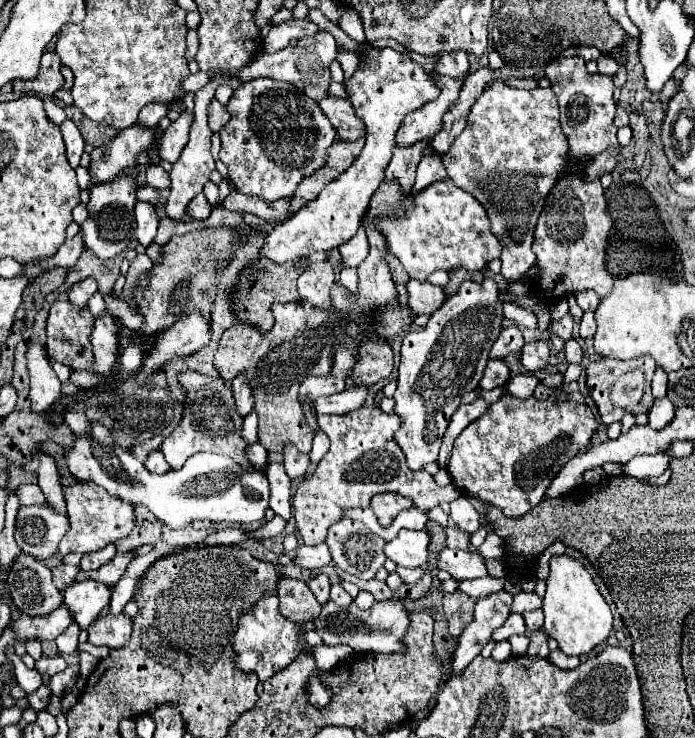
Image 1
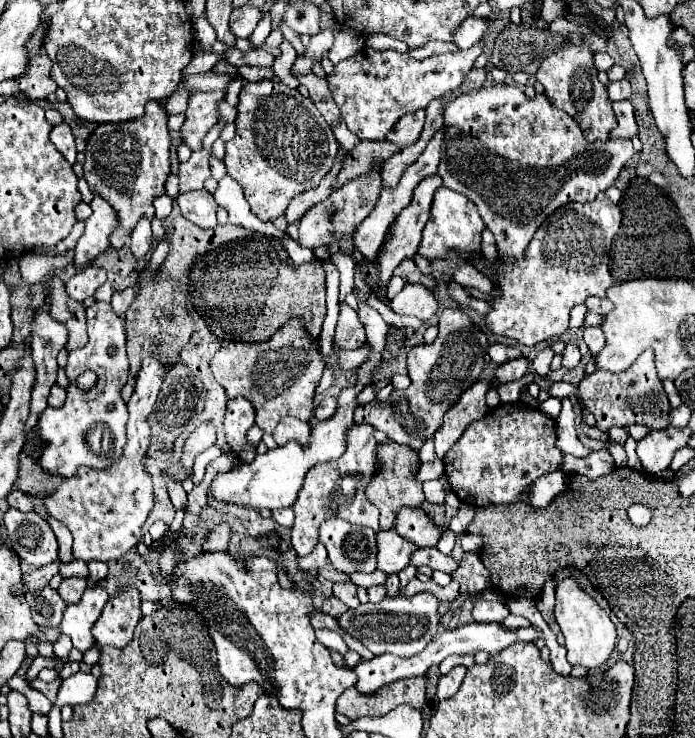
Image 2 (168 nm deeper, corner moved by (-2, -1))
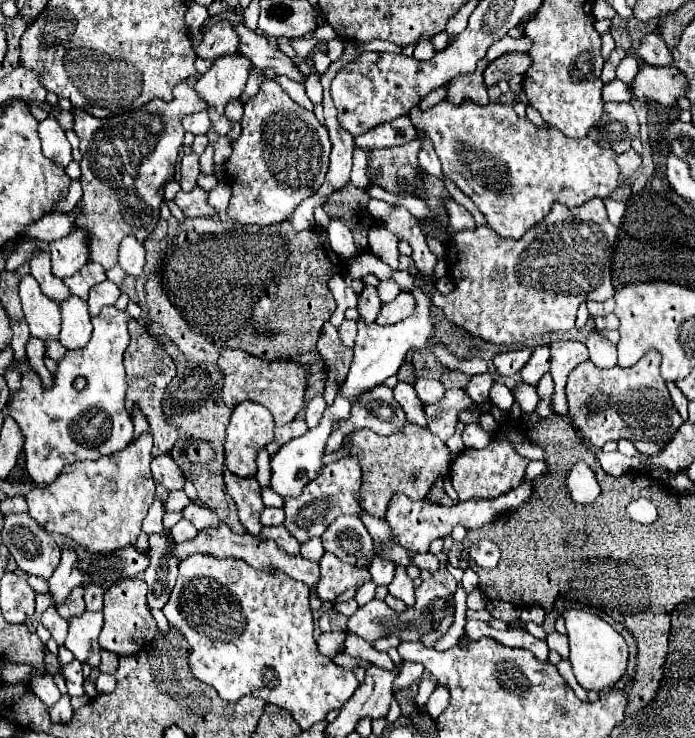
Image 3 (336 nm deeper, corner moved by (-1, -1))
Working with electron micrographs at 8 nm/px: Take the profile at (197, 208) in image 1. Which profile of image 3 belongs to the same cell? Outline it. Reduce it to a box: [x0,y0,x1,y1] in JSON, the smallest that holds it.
[174,188,212,218]

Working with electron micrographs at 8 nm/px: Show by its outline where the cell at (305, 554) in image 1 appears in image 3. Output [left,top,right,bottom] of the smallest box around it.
[300,538,324,562]

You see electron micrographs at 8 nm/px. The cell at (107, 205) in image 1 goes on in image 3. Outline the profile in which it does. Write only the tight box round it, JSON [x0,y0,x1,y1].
[50,230,90,278]

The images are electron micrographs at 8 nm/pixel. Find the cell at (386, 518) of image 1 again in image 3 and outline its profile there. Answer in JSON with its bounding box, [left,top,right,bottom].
[350,424,450,518]

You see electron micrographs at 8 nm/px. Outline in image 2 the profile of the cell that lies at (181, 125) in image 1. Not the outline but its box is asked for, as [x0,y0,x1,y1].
[181,90,225,150]

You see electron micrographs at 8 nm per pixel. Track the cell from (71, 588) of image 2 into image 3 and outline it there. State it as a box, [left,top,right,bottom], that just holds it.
[56,586,86,620]

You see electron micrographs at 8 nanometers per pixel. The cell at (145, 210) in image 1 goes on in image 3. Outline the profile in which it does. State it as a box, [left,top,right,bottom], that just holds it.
[120,236,144,276]

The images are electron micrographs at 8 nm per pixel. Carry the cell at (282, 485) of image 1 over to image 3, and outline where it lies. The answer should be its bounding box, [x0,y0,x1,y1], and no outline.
[260,508,284,526]

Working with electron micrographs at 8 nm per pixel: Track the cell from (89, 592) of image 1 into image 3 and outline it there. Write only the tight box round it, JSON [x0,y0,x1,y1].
[64,612,102,668]

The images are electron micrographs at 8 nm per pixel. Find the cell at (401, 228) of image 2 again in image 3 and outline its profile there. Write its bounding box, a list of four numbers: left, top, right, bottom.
[358,286,382,322]

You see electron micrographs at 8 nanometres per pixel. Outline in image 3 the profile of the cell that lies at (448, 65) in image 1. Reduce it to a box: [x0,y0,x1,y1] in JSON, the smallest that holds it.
[414,42,436,60]

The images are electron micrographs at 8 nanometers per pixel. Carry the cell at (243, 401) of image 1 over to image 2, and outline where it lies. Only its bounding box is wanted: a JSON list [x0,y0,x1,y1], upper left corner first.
[223,398,255,462]

